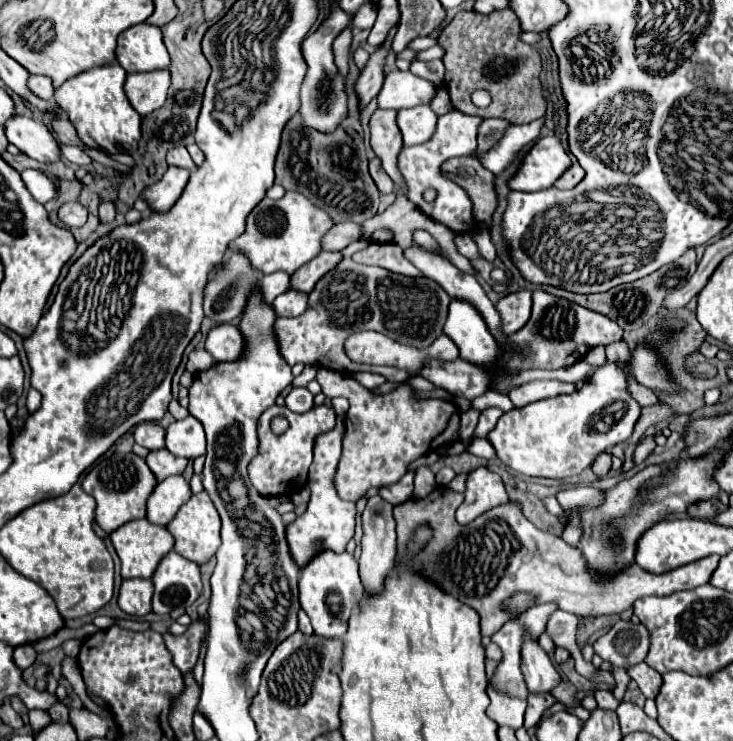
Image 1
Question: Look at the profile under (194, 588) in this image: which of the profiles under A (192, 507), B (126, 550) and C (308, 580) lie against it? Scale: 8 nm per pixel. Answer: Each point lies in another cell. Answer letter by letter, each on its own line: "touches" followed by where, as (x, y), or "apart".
A: touches (186, 557)
B: touches (160, 562)
C: apart

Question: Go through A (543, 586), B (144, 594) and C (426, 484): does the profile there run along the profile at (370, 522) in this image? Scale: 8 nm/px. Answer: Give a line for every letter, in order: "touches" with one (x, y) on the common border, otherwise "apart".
A: touches (395, 530)
B: apart
C: apart

